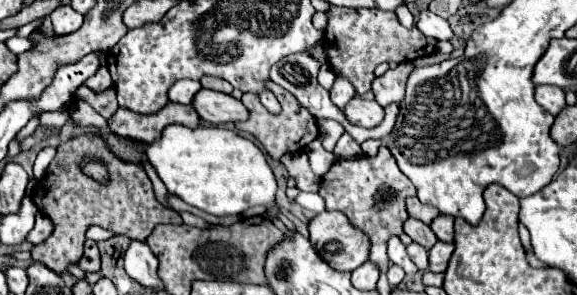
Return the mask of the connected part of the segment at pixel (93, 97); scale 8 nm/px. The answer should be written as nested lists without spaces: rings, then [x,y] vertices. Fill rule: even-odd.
[[[85,85],[79,87],[77,91],[77,97],[79,99],[85,99],[99,115],[103,115],[105,119],[109,119],[115,111],[117,111],[117,99],[115,99],[115,91],[113,89],[107,89],[103,93],[93,93],[89,91]]]

